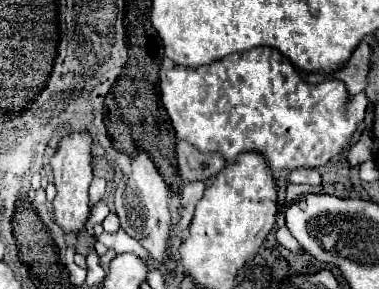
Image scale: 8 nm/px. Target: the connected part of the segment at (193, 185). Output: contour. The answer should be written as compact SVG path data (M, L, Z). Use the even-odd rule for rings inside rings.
M189 182L189 184L183 186L183 190L181 190L181 204L179 204L179 222L177 222L177 226L175 226L171 244L173 244L175 236L177 236L177 234L183 234L183 230L187 230L187 226L191 224L195 204L201 200L205 186L207 186L205 182Z

